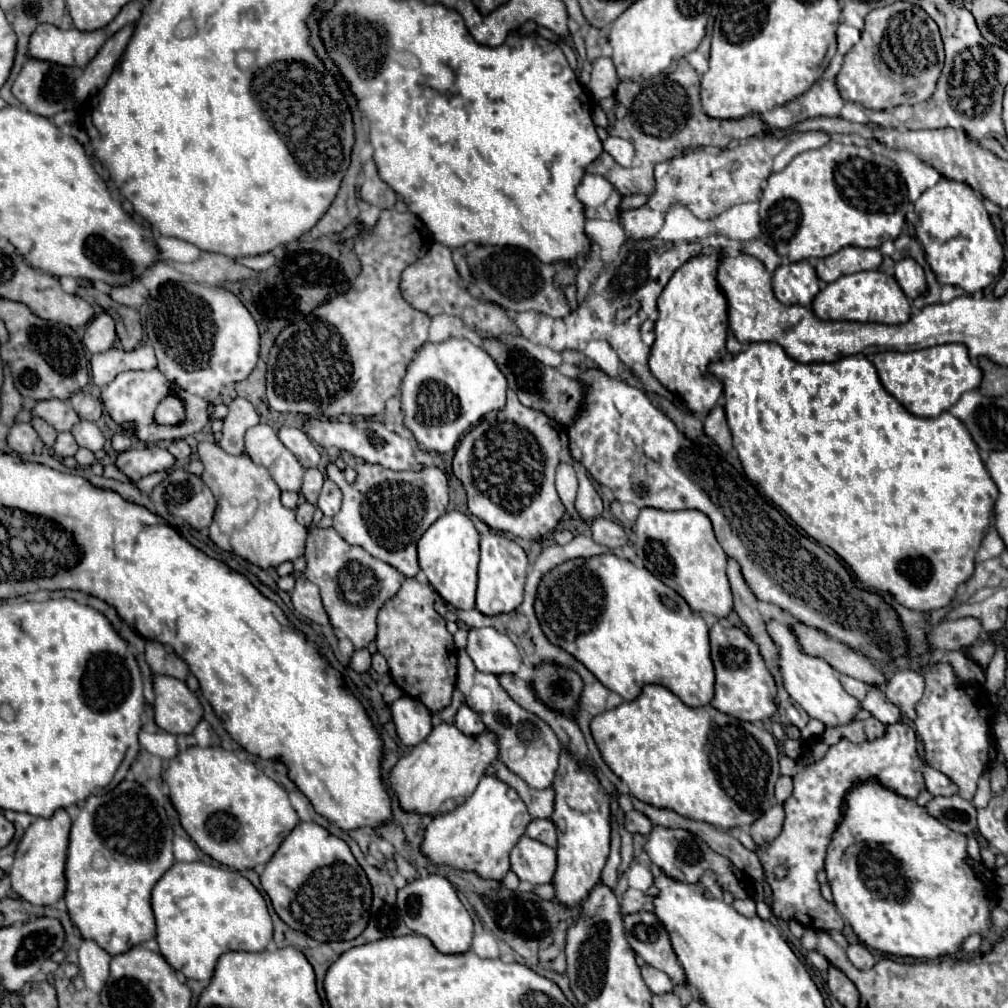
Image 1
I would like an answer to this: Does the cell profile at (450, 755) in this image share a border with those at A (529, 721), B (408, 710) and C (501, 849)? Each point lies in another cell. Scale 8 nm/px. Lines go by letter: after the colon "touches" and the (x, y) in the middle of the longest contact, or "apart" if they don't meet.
A: touches (497, 741)
B: touches (423, 740)
C: touches (466, 799)

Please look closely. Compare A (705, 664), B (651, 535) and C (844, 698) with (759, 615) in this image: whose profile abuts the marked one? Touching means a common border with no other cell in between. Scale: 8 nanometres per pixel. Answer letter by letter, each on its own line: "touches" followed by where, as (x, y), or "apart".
A: apart
B: touches (729, 586)
C: touches (778, 648)

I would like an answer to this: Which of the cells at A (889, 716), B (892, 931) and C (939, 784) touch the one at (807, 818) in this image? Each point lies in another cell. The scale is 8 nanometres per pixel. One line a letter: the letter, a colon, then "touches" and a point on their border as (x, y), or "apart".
A: touches (894, 722)
B: touches (843, 807)
C: touches (919, 775)

